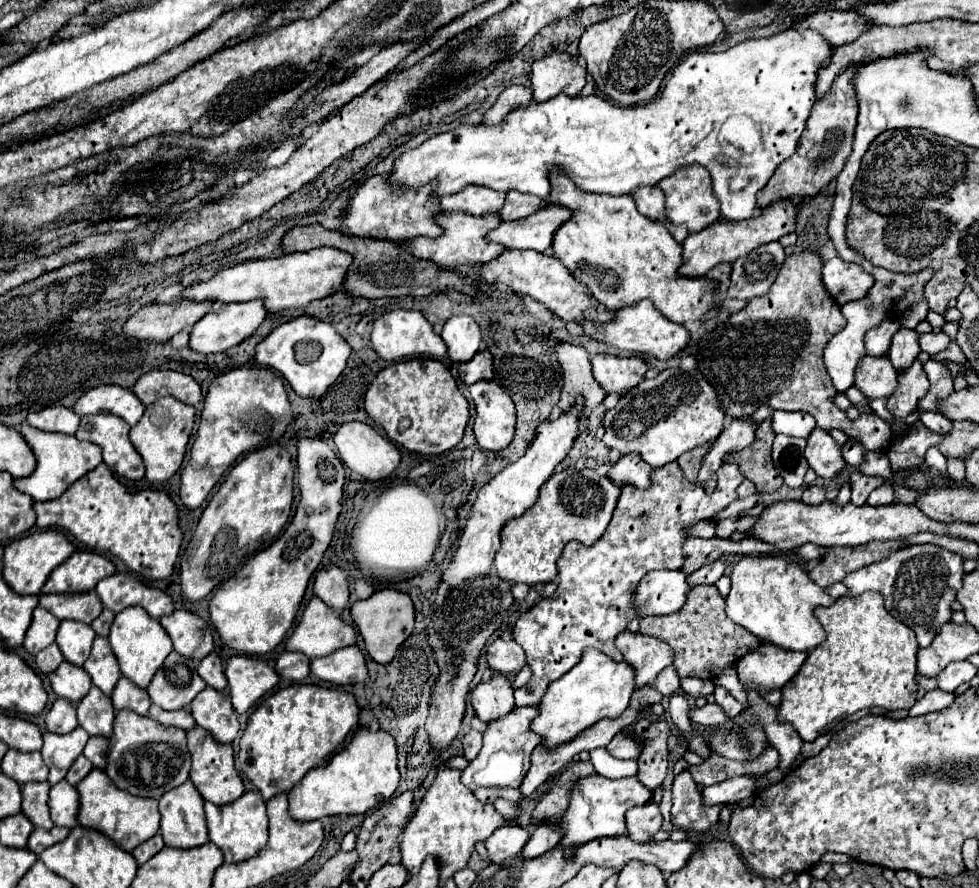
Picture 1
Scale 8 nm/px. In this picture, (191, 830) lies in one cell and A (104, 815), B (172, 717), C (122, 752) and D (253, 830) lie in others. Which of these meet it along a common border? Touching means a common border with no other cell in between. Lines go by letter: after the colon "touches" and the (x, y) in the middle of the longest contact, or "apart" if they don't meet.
A: touches (160, 815)
B: apart
C: touches (174, 787)
D: touches (205, 821)

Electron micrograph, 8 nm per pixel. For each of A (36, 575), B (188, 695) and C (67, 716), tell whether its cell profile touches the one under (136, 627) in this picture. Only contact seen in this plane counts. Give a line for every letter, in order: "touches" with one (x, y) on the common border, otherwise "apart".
A: apart
B: touches (159, 668)
C: apart

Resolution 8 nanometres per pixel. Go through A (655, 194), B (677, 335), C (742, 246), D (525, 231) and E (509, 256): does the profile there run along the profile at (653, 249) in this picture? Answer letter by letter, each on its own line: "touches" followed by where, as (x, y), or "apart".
A: touches (642, 213)
B: touches (653, 307)
C: touches (681, 265)
D: touches (563, 222)
E: touches (581, 282)

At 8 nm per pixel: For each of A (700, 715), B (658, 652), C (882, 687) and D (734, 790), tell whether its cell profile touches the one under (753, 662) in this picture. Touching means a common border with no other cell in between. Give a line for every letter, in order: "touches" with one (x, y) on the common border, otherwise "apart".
A: apart
B: apart
C: touches (798, 671)
D: apart

